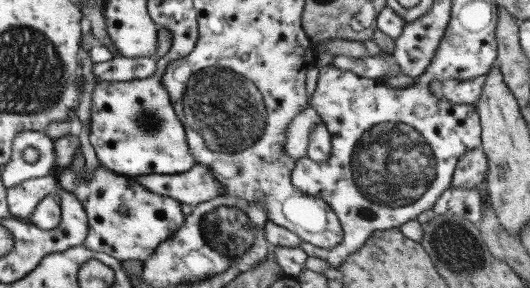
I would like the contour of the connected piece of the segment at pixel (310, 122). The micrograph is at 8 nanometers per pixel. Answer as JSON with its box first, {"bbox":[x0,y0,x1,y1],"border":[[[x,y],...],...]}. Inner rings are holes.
{"bbox":[281,98,325,162],"border":[[[307,98],[305,108],[293,116],[293,120],[285,128],[285,142],[281,146],[281,154],[287,156],[289,160],[297,162],[307,158],[307,144],[311,138],[311,132],[317,126],[325,126],[323,118],[317,114],[317,110],[311,106],[311,98]]]}

